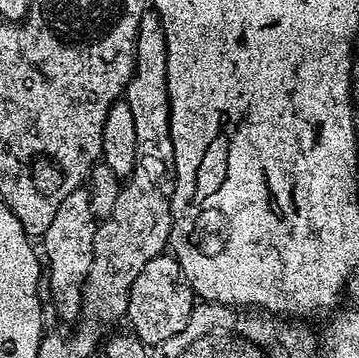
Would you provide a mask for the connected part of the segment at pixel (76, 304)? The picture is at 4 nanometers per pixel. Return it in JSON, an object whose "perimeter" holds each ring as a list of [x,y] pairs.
{"perimeter":[[[78,185],[70,189],[62,200],[57,200],[52,225],[48,225],[48,229],[40,236],[40,251],[52,281],[52,305],[61,322],[73,324],[82,314],[82,290],[92,269],[94,238],[98,225],[99,220],[92,213],[89,190]]]}

